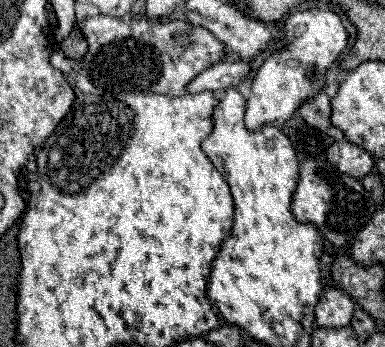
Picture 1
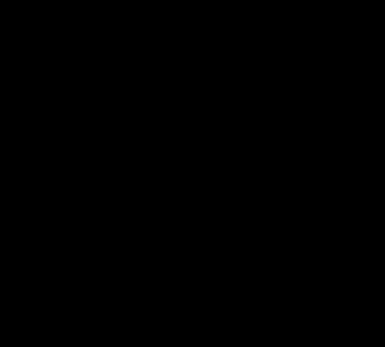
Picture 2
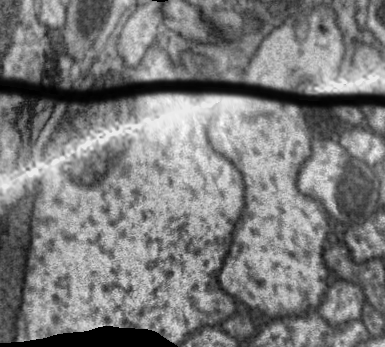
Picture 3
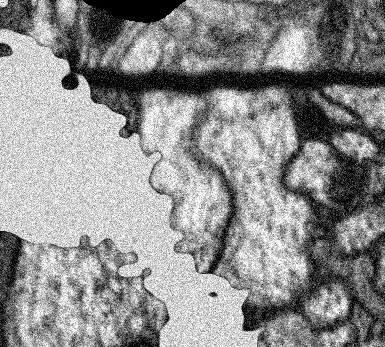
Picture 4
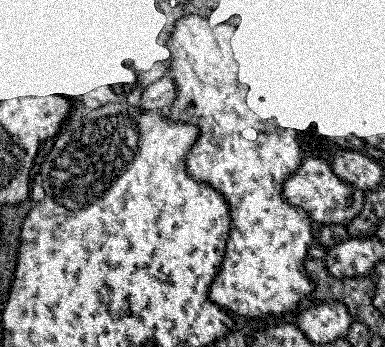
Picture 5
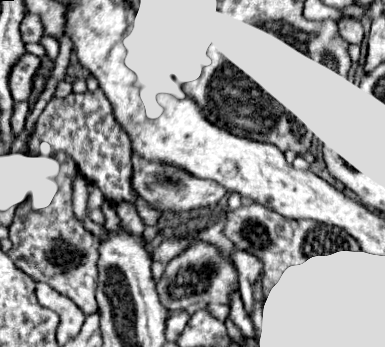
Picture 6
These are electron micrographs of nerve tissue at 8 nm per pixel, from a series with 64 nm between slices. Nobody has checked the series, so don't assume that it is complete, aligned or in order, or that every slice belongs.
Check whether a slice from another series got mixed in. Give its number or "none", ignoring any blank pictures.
6

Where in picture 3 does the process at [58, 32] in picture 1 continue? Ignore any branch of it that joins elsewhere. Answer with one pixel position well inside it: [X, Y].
[51, 13]

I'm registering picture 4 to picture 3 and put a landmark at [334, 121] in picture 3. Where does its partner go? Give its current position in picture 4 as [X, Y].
[322, 122]

